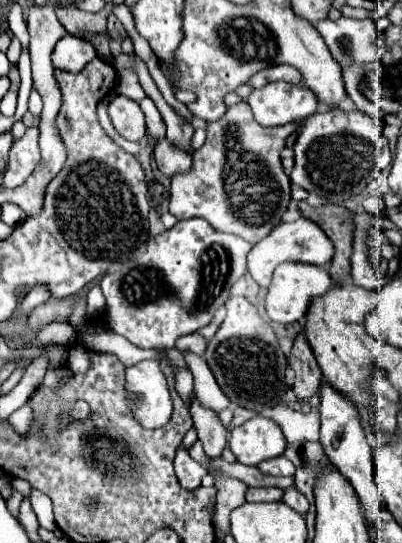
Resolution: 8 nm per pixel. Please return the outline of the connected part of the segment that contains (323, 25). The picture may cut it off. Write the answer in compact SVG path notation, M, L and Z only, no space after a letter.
M322 19L314 23L316 31L326 41L332 57L340 63L372 63L380 57L380 35L374 21L368 19L346 19L336 21Z

